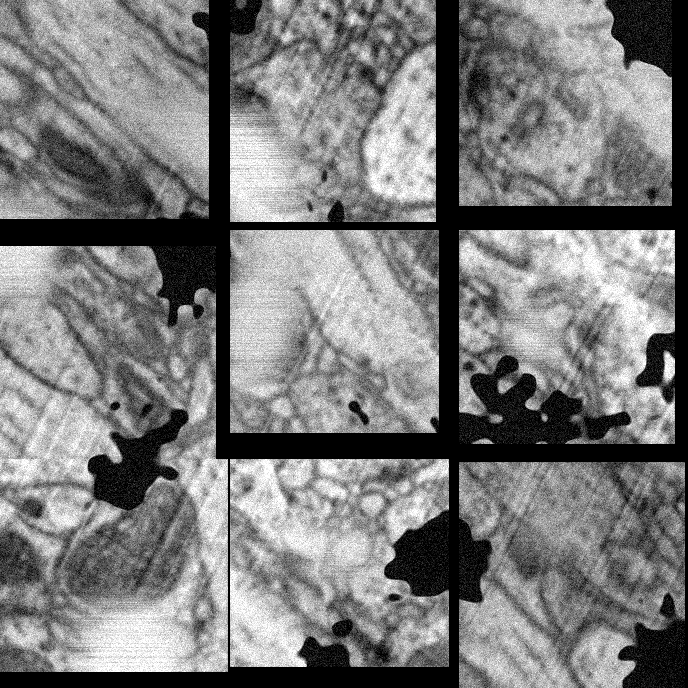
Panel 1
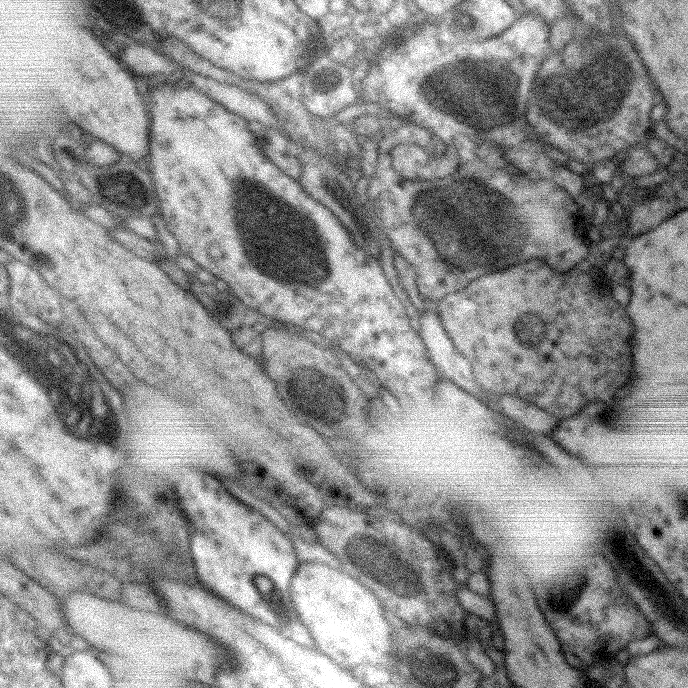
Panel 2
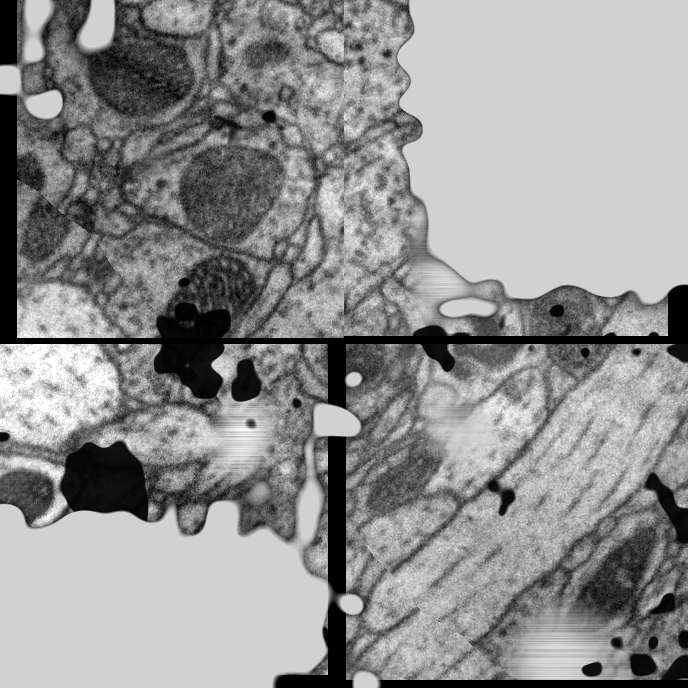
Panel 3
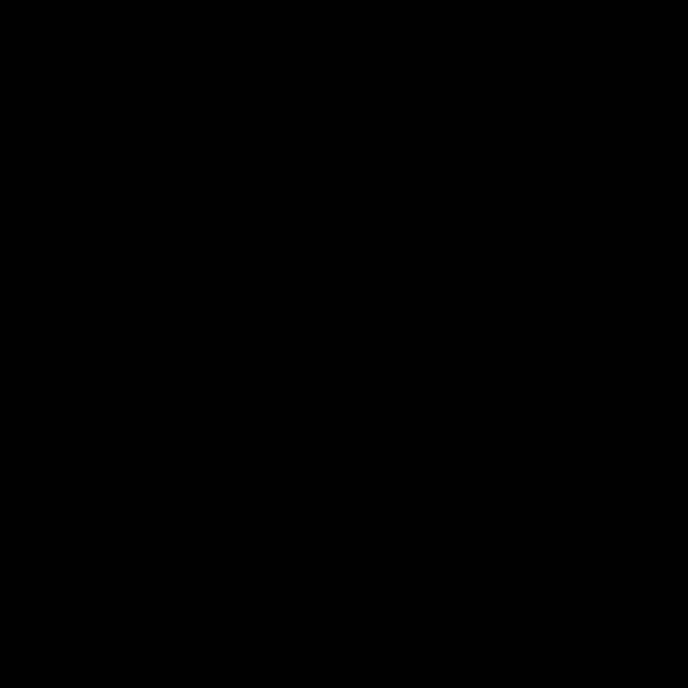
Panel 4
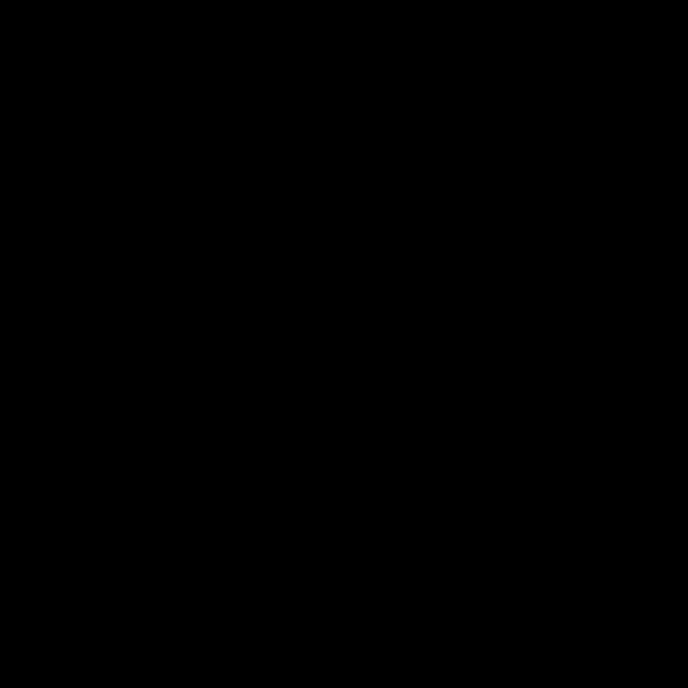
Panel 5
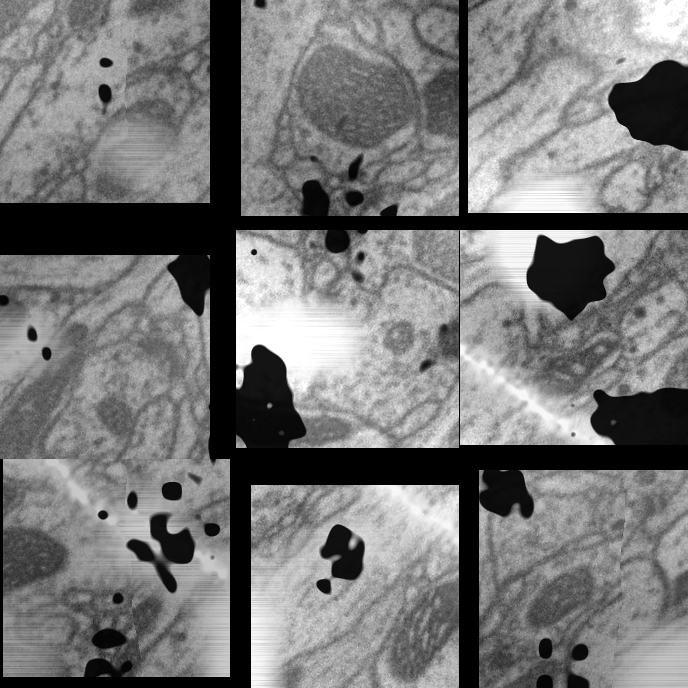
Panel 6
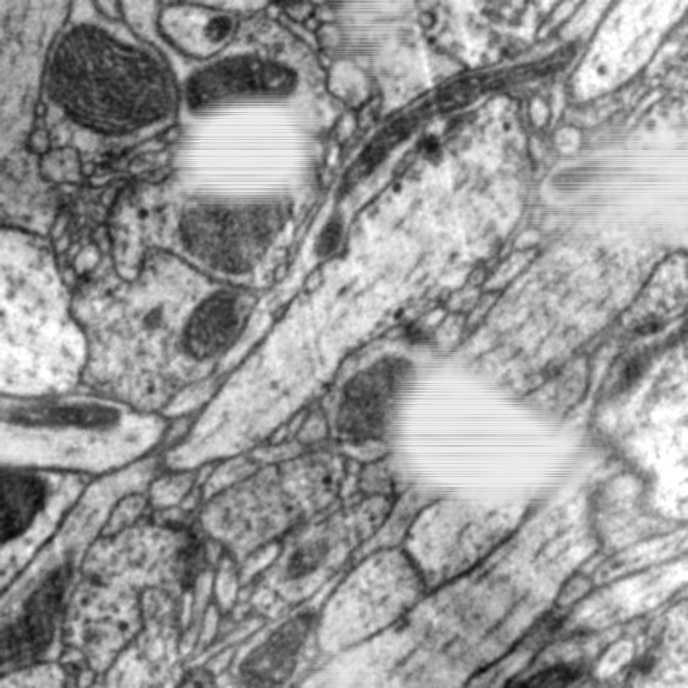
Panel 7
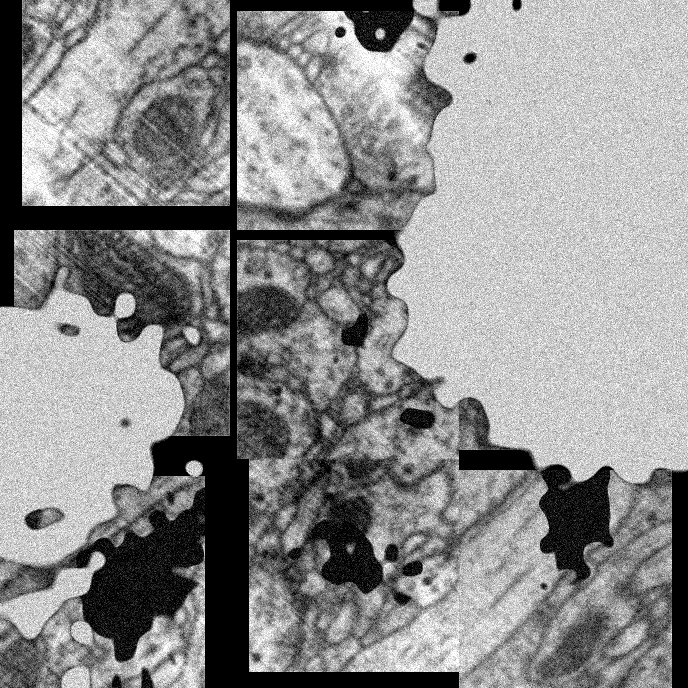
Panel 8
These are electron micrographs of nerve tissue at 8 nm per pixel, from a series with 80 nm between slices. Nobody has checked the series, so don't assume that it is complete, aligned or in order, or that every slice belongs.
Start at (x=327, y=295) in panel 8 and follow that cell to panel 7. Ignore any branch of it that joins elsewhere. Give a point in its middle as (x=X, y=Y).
(x=354, y=88)

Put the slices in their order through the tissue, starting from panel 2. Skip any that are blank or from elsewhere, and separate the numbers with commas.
2, 6, 7, 1, 8, 3

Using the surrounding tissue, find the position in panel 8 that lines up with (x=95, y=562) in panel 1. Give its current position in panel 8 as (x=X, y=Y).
(x=157, y=285)

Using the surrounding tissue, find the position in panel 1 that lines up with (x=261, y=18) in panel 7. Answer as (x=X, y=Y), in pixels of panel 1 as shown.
(x=434, y=489)

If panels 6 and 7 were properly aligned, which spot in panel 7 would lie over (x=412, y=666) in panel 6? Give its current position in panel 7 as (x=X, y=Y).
(x=610, y=417)

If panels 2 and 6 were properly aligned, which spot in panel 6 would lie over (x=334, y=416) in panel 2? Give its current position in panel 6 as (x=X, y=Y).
(x=113, y=184)

